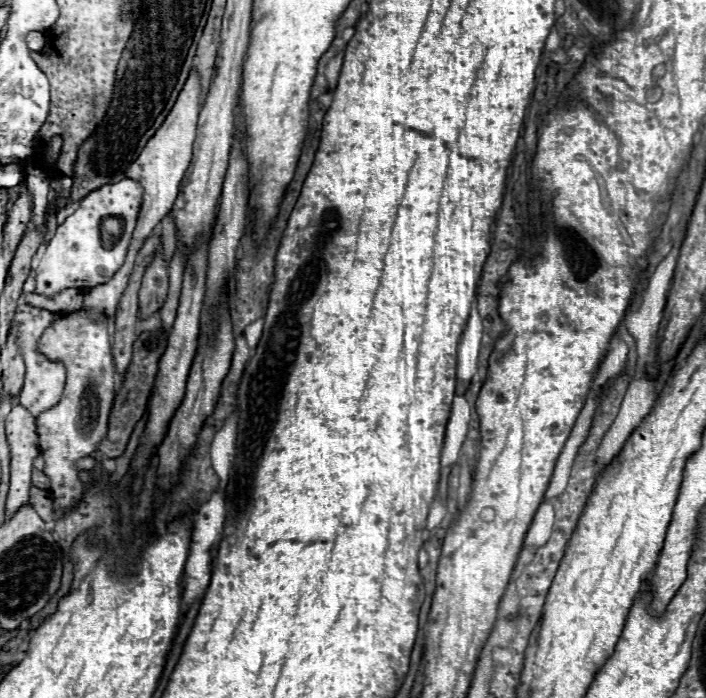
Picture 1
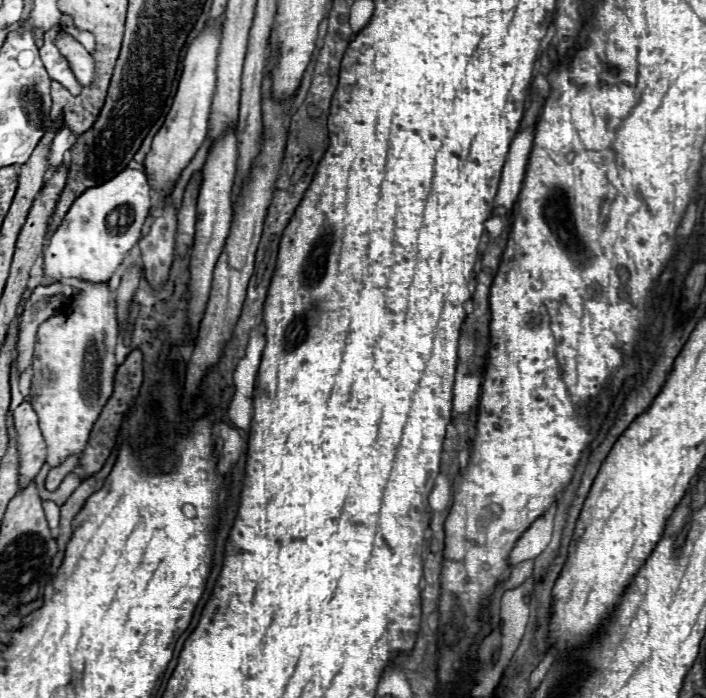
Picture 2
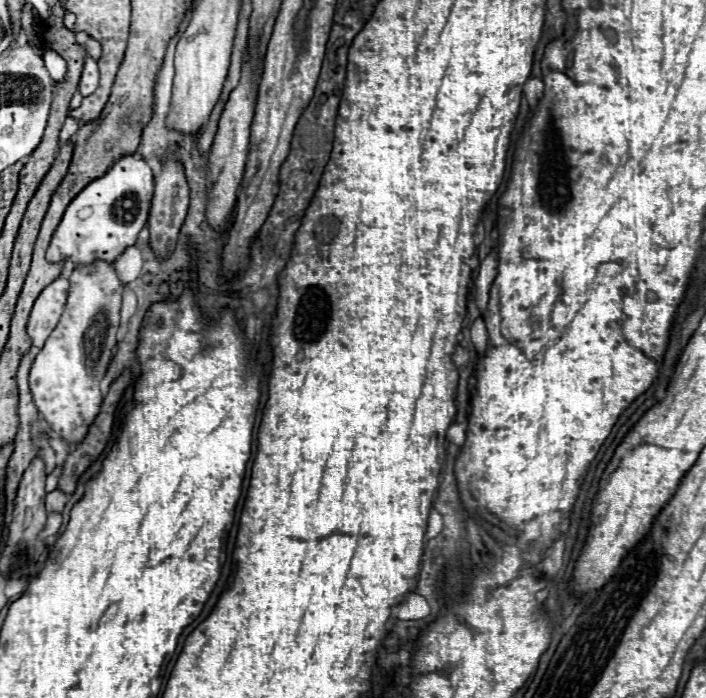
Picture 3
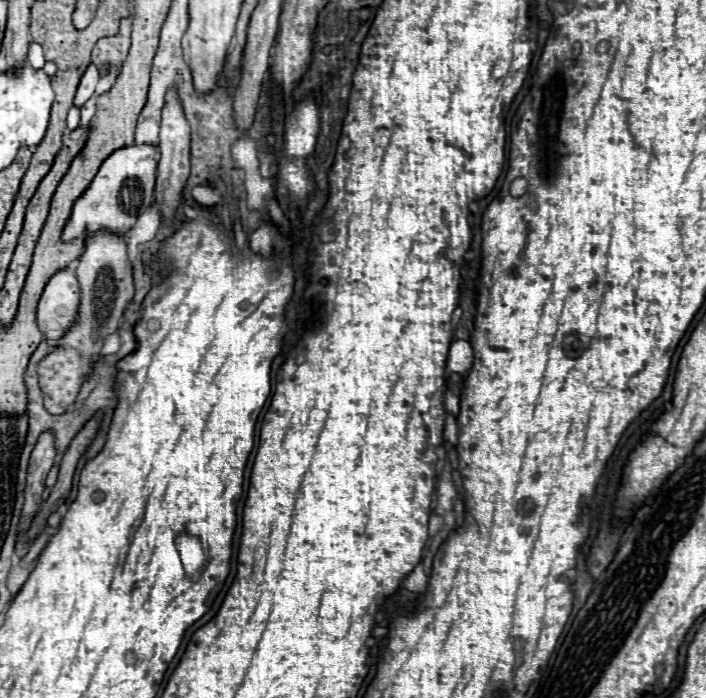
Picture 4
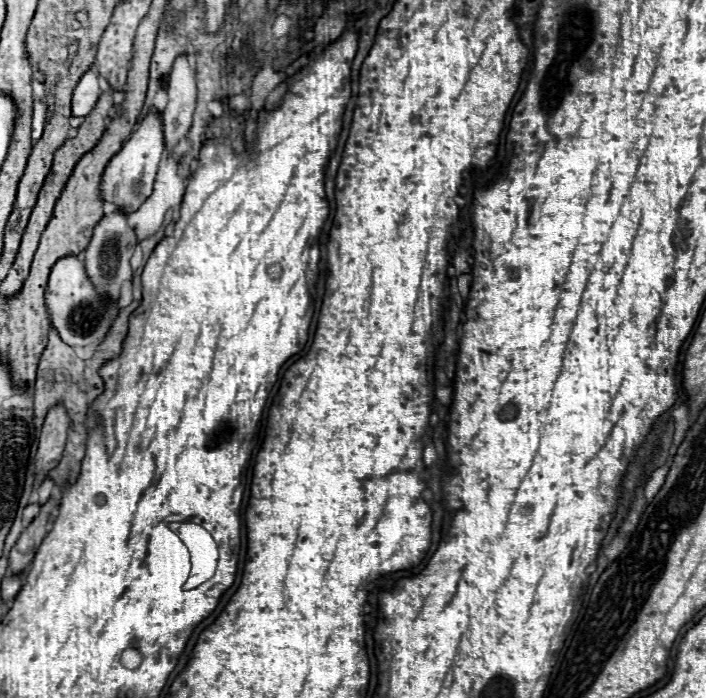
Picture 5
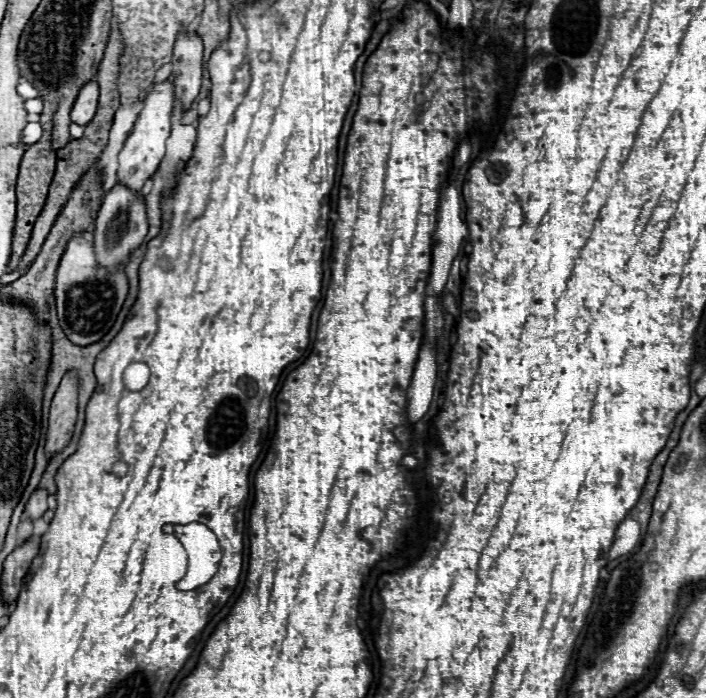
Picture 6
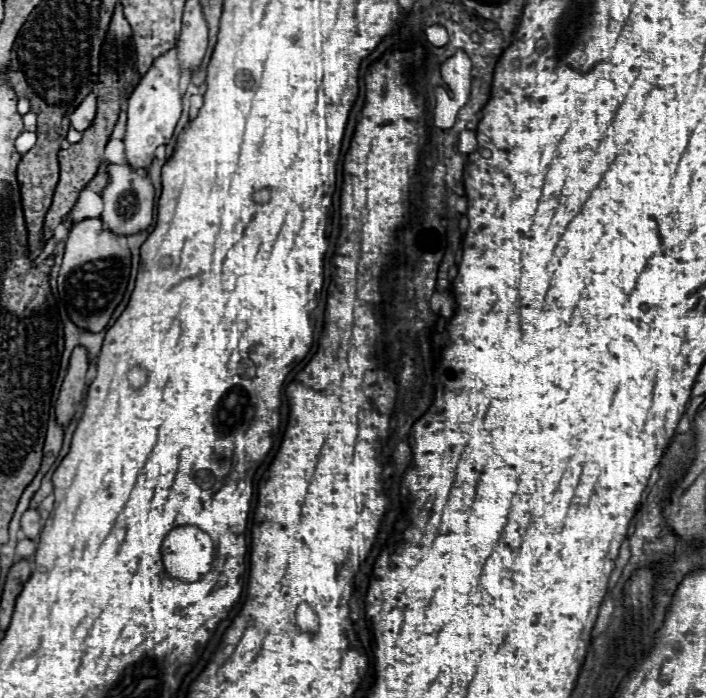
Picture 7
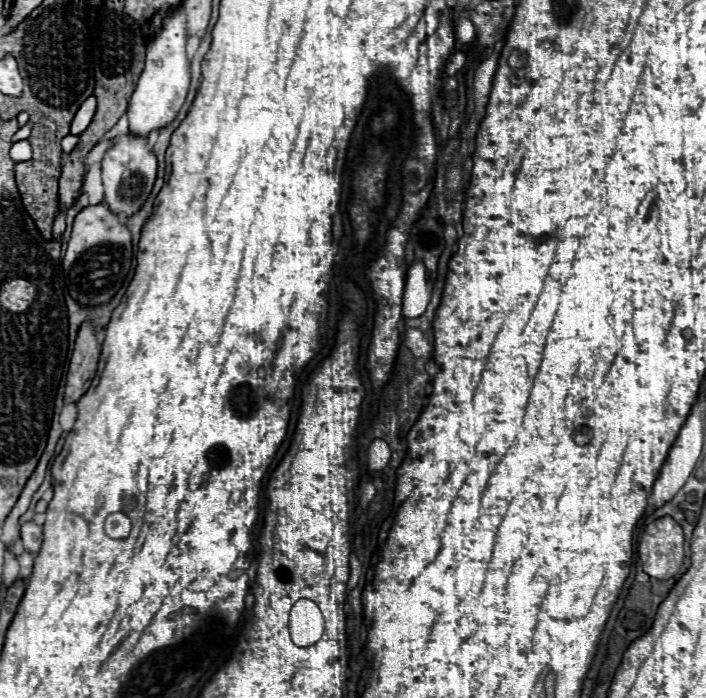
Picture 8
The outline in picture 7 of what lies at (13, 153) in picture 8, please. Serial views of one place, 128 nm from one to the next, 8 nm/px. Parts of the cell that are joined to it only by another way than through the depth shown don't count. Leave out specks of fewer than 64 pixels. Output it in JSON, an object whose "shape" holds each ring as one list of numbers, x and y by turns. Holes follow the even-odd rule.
{"shape":[[24,132,16,138,16,152,24,156,34,144,36,144,36,134,34,132]]}

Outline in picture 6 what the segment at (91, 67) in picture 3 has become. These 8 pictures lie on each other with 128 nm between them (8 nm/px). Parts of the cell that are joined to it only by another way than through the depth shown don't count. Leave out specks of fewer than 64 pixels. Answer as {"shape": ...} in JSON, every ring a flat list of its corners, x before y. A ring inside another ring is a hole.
{"shape":[[92,80,80,90,80,96,70,114,72,122,78,126,86,126,94,118,96,106,98,106,98,84]]}

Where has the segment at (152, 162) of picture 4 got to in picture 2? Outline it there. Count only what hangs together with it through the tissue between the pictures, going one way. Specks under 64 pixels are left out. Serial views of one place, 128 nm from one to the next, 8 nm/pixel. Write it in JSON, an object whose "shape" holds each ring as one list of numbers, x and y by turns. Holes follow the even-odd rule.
{"shape":[[124,168,112,180,88,188,74,200,62,224,50,236,44,250,44,284,60,282,62,278,78,278,86,282,108,282,114,270,122,264,130,248,140,240,140,230,152,208,152,188,146,172]]}

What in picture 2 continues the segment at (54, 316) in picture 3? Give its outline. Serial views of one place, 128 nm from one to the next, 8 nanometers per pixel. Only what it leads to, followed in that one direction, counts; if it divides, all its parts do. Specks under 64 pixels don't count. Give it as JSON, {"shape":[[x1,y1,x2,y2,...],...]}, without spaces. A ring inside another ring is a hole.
{"shape":[[40,284,30,294,24,314,20,318,20,334,18,334,18,370,24,372,32,364,32,352,36,346,38,326,44,324,54,312,60,310,64,300,64,286,58,284]]}

